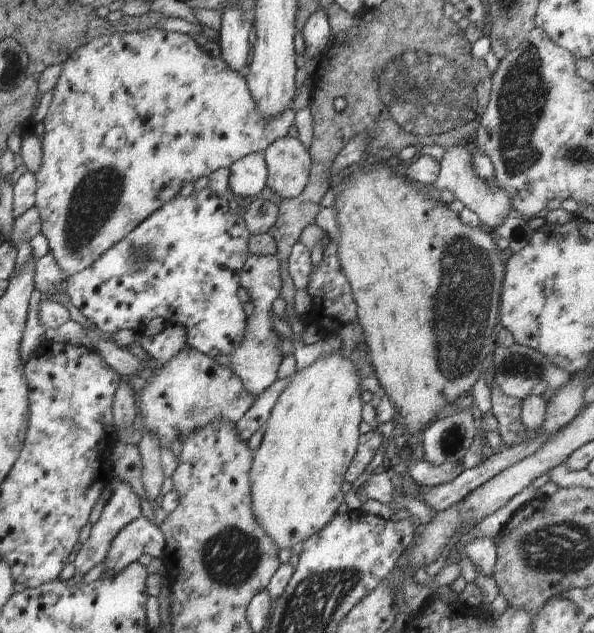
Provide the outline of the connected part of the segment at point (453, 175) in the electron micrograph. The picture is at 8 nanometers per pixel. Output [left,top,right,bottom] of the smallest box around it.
[431,144,513,231]

